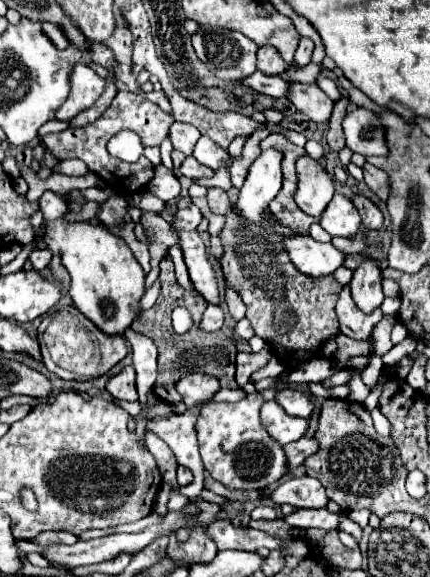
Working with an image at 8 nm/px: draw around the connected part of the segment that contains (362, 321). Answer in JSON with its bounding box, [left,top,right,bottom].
[335,287,383,341]

